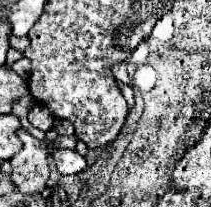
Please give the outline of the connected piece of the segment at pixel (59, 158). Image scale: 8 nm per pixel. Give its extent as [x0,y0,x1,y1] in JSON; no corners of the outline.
[49,149,87,175]

